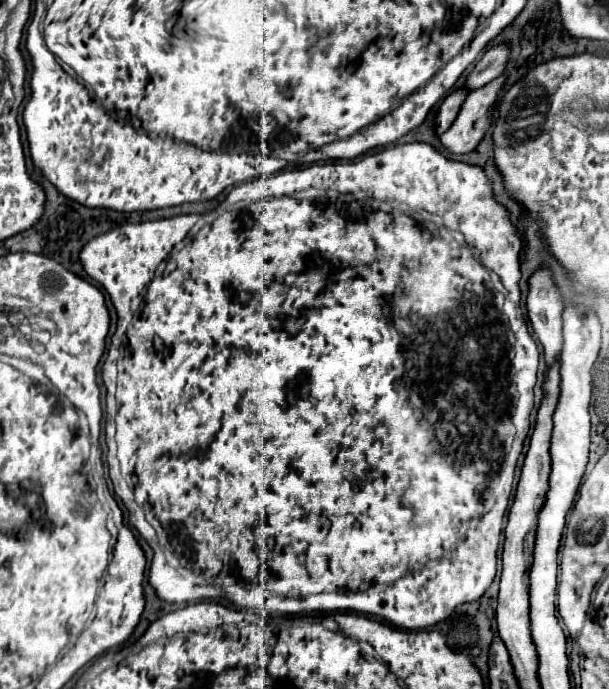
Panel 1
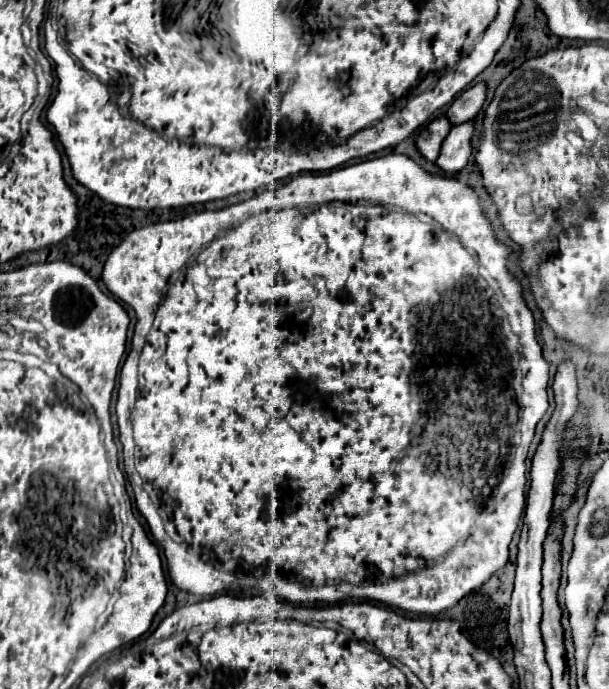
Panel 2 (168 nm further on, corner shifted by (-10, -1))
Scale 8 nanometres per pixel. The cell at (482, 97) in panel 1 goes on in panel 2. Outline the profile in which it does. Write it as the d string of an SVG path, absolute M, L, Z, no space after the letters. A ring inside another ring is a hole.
M474 120L452 126L450 134L442 142L442 152L436 160L436 164L442 170L446 170L448 174L456 174L468 164L472 156L472 132L474 132Z

